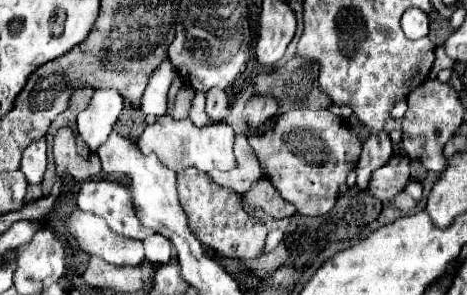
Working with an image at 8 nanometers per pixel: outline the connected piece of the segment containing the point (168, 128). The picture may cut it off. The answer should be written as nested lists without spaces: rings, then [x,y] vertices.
[[[164,115],[164,117],[158,117],[154,125],[148,125],[144,129],[144,133],[138,137],[138,147],[142,153],[156,153],[158,159],[172,171],[196,167],[204,173],[210,173],[214,169],[230,171],[232,167],[236,167],[234,129],[228,123],[196,127],[190,119],[176,121],[170,115]]]

